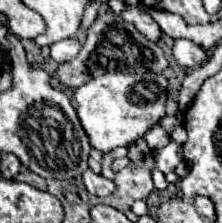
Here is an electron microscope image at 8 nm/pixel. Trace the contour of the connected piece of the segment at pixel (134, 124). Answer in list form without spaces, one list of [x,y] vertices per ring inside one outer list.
[[[106,72],[76,88],[76,112],[82,122],[82,128],[88,134],[90,146],[102,154],[108,154],[118,146],[130,146],[132,142],[136,142],[152,124],[156,124],[162,118],[164,102],[168,96],[166,86],[168,80],[162,74],[154,72],[146,72],[142,76]]]

